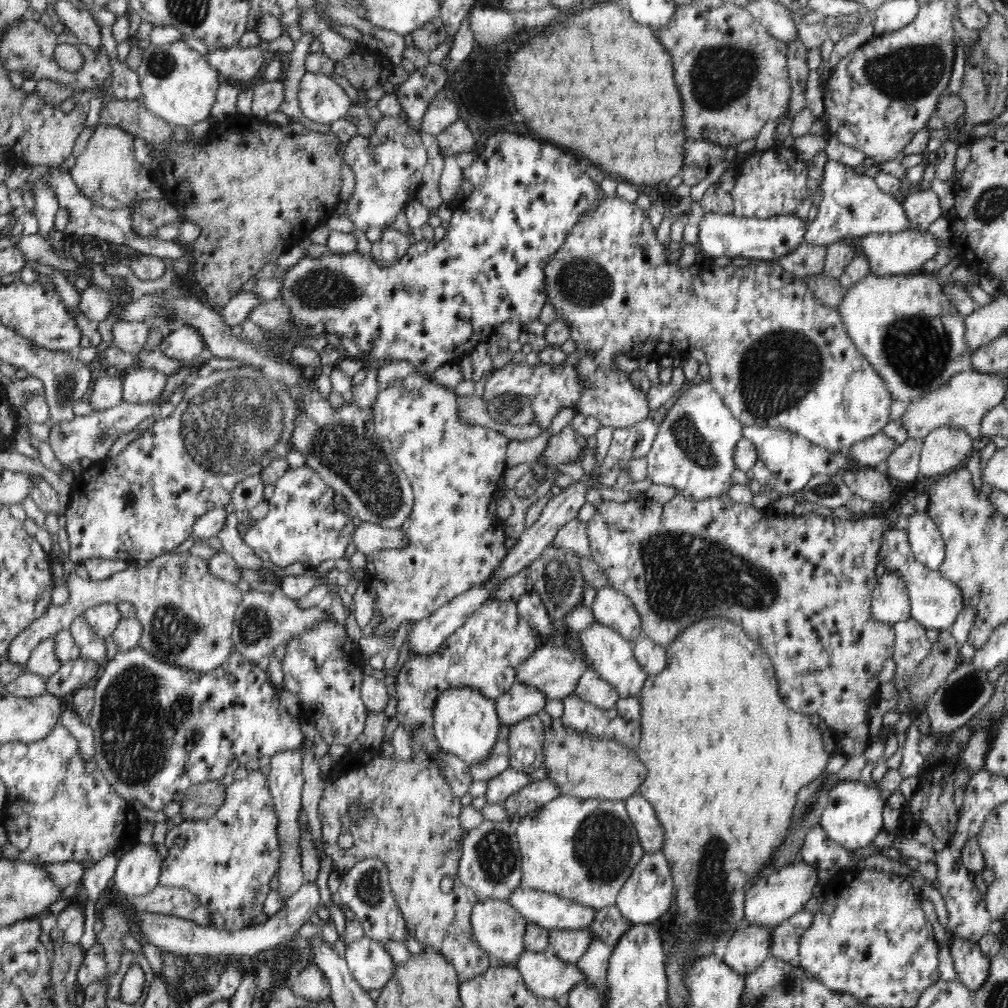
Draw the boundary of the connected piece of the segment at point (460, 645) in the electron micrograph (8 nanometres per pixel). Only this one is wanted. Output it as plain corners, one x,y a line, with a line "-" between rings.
490,598
476,612
472,612
460,628
450,633
450,636
447,636
446,640
439,644
436,652
430,653
427,658
426,655
416,655
414,652
408,655
408,660
404,662
402,670
395,679
397,696
395,718
397,722
406,730
416,729
426,718
432,716
432,710
434,710
438,696
448,688
469,686
480,691
486,698
492,700
500,698
516,683
519,667
526,663
526,658
530,658
536,648
538,646
536,646
536,635
534,635
533,627
526,622
524,617
520,616
516,603

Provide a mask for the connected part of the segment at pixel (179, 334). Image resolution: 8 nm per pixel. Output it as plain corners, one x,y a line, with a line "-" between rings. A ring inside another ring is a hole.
180,325
162,338
161,350
174,360
186,363
197,361
207,355
202,335
190,325

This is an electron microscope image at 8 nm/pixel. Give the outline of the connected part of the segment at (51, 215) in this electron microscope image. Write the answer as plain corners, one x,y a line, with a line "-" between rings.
40,179
34,181
35,215
38,217
38,235
48,237
48,232
54,226
56,212
58,212
58,199
55,191
47,184
43,184

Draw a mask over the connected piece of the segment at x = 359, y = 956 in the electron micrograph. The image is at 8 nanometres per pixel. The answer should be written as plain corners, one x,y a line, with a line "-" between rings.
366,936
346,946
345,960
354,980
366,991
384,988
396,968
384,944

